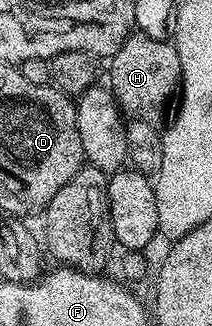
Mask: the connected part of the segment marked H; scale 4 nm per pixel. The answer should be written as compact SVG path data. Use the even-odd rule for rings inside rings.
M136 31L129 34L108 65L108 87L115 95L116 103L133 118L142 119L158 112L177 92L182 81L181 60L175 46L168 41L156 40L145 33Z

